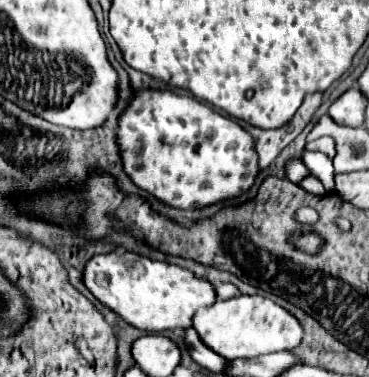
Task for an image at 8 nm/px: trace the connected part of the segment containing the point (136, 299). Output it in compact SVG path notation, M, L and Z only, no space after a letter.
M124 252L122 256L94 256L84 268L84 284L102 304L144 332L190 328L192 314L204 306L212 306L218 300L216 288L206 278L198 278L192 270L178 264L150 260L134 252Z

